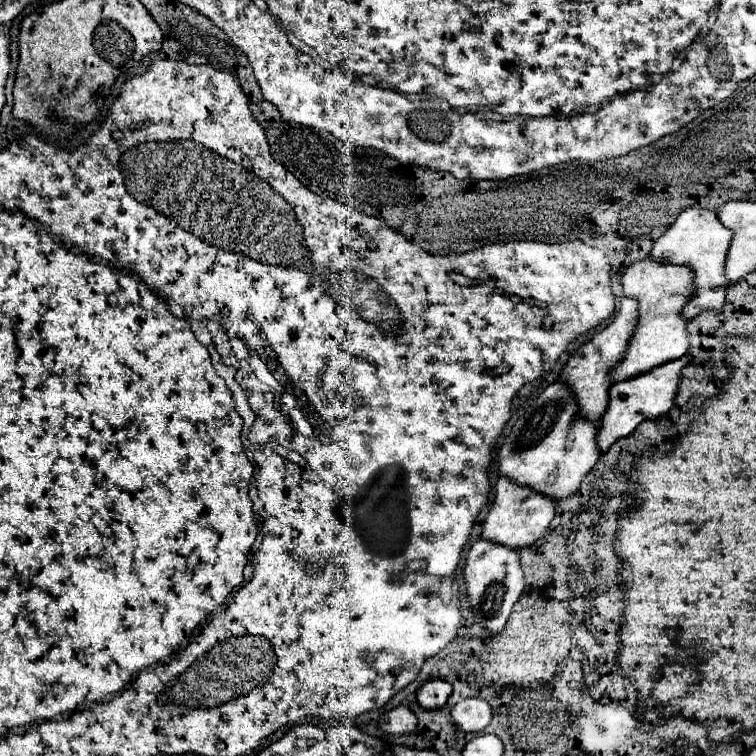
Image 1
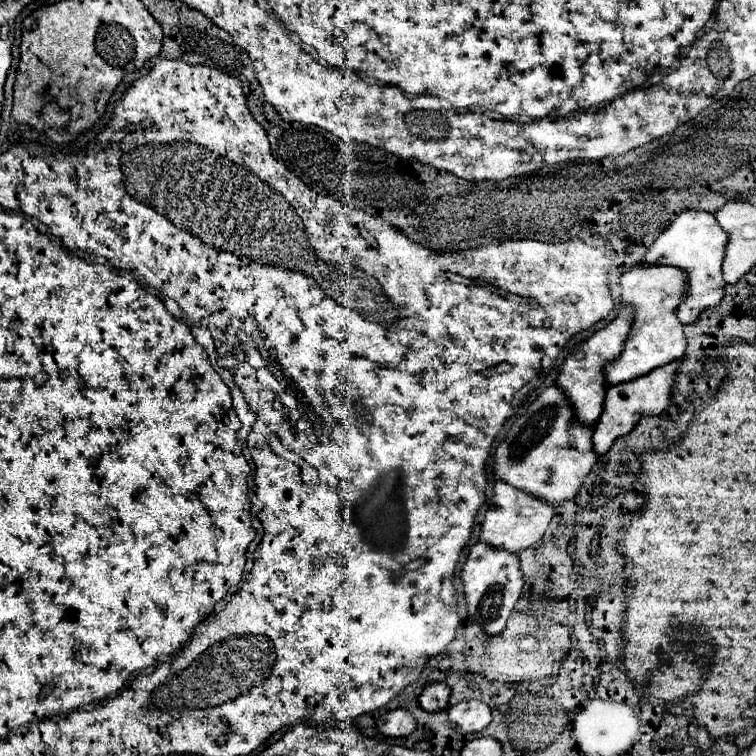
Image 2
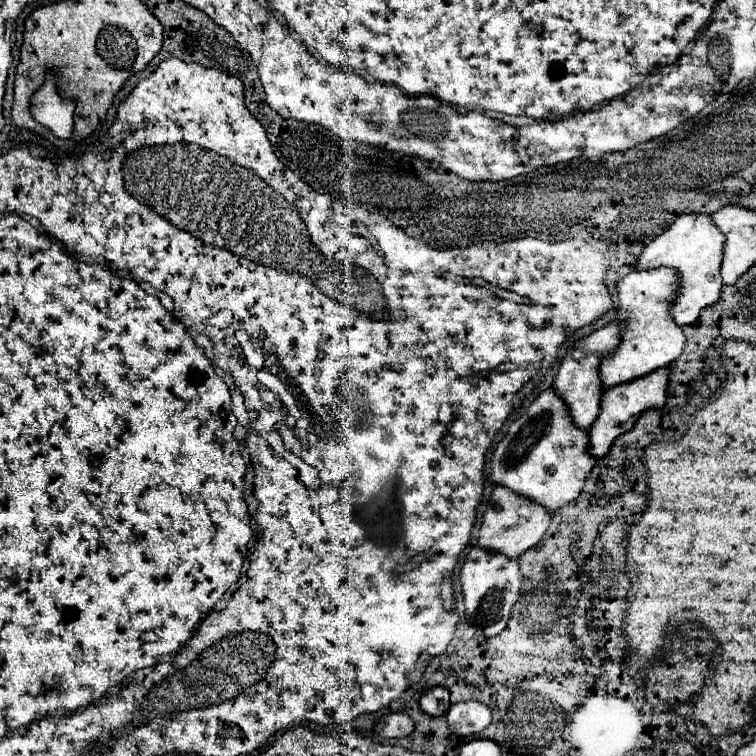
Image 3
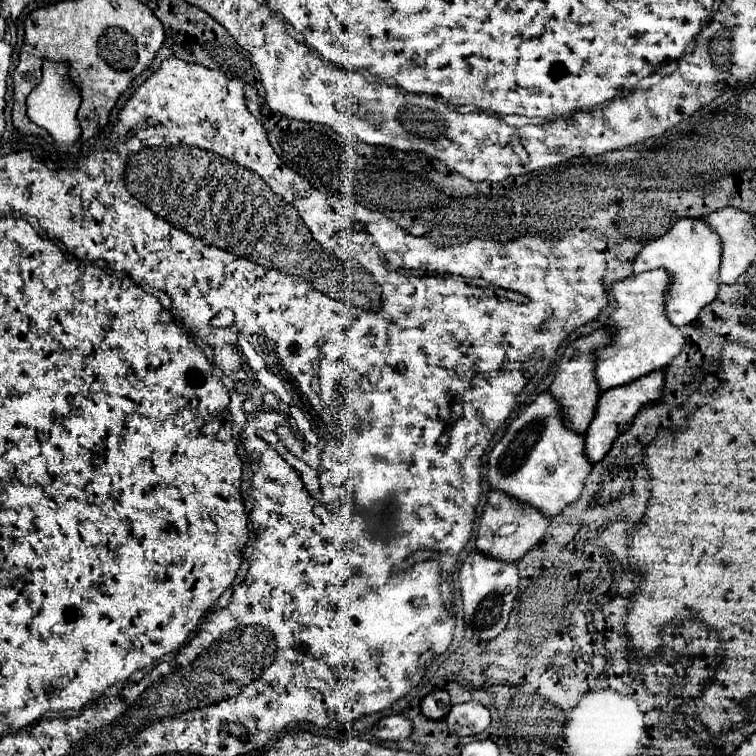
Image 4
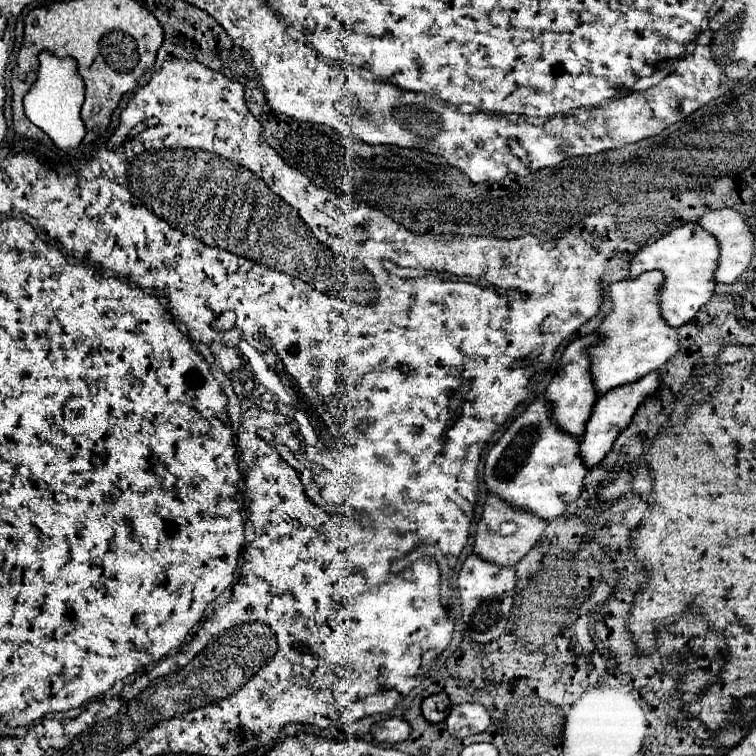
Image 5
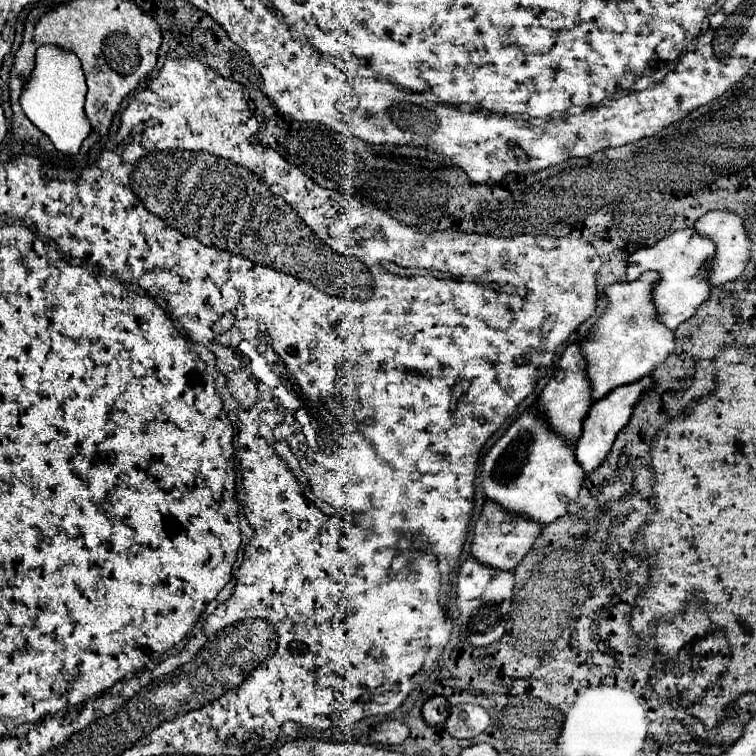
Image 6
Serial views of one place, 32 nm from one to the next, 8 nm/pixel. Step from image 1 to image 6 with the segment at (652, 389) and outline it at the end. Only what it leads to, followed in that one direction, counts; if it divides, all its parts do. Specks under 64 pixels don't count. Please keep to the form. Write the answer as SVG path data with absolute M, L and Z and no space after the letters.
M644 376L638 382L618 386L608 396L604 396L602 400L598 400L598 402L592 404L592 408L590 408L590 412L584 418L584 424L582 424L582 436L578 438L578 442L574 446L574 458L576 458L576 462L580 464L580 468L584 470L586 476L590 476L604 462L604 458L608 456L608 452L610 452L610 448L612 448L612 444L616 440L616 434L628 424L632 408L638 402L640 394L644 390L648 390L650 386L652 386L652 380L648 376Z

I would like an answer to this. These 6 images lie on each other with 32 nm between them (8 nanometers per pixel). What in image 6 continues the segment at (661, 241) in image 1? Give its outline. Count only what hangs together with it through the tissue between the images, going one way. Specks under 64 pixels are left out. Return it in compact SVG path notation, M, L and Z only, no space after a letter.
M694 228L678 230L678 232L662 238L654 246L632 252L626 258L628 268L626 268L624 282L636 280L644 272L658 272L660 280L654 284L654 292L652 292L652 300L656 304L656 314L658 314L658 320L666 328L676 330L680 326L680 322L688 320L710 294L710 286L708 286L706 274L704 274L704 264L712 256L714 256L714 244L708 238L698 236L694 232Z

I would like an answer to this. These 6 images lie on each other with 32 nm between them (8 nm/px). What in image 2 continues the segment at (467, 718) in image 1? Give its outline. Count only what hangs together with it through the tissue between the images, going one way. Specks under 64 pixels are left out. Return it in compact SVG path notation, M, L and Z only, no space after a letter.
M464 700L448 710L448 720L456 732L466 736L484 730L492 722L492 714L482 700Z

